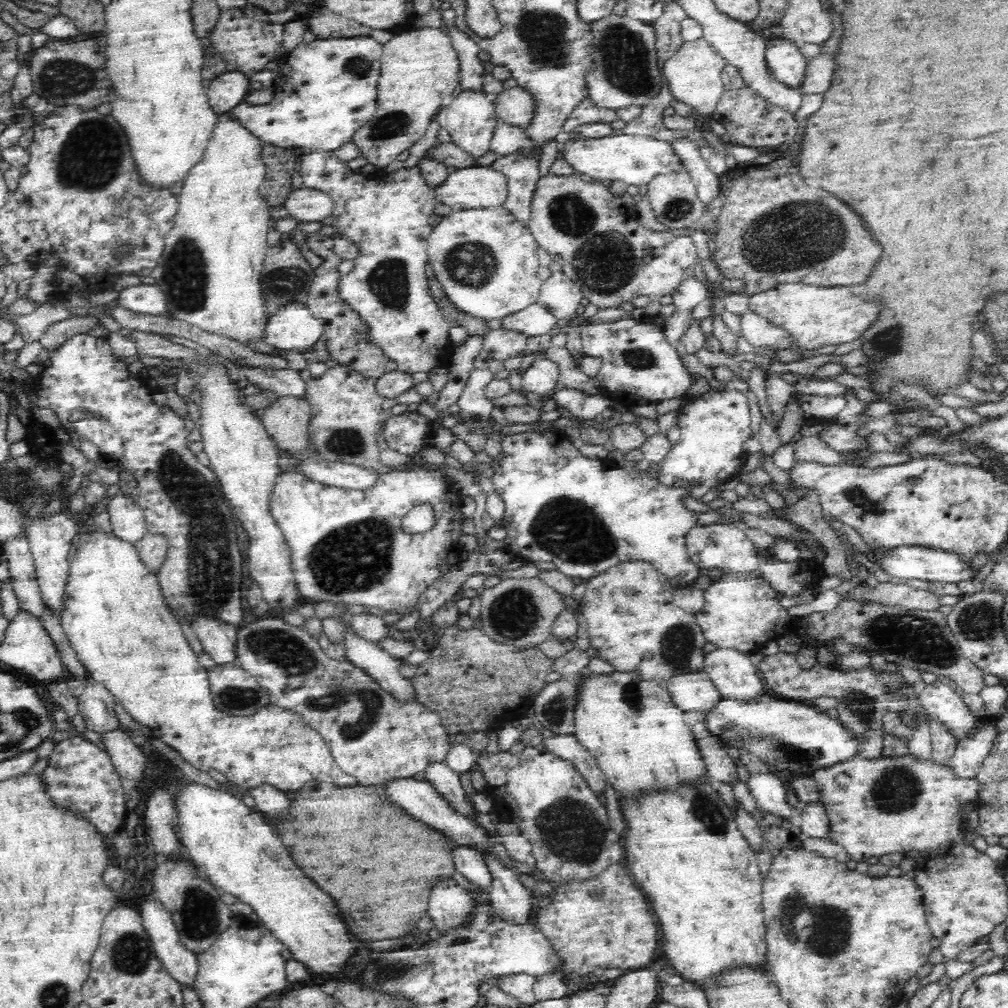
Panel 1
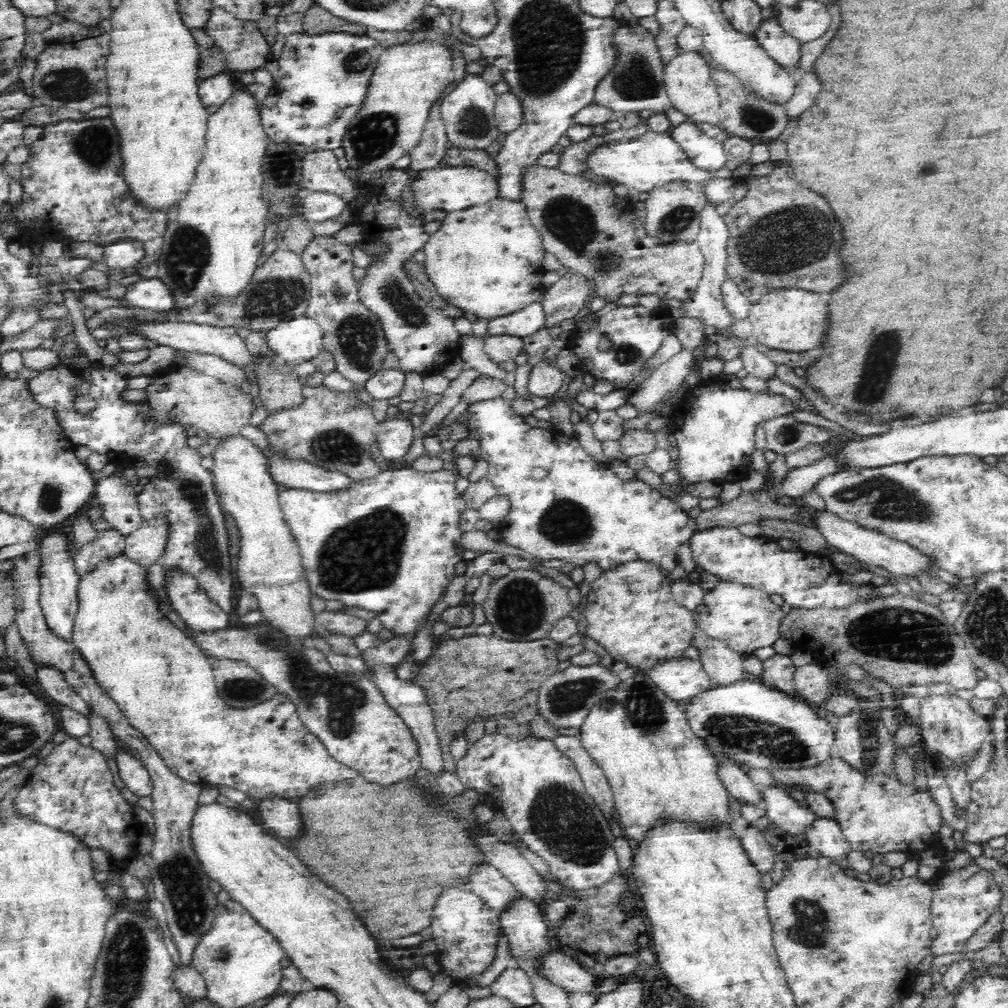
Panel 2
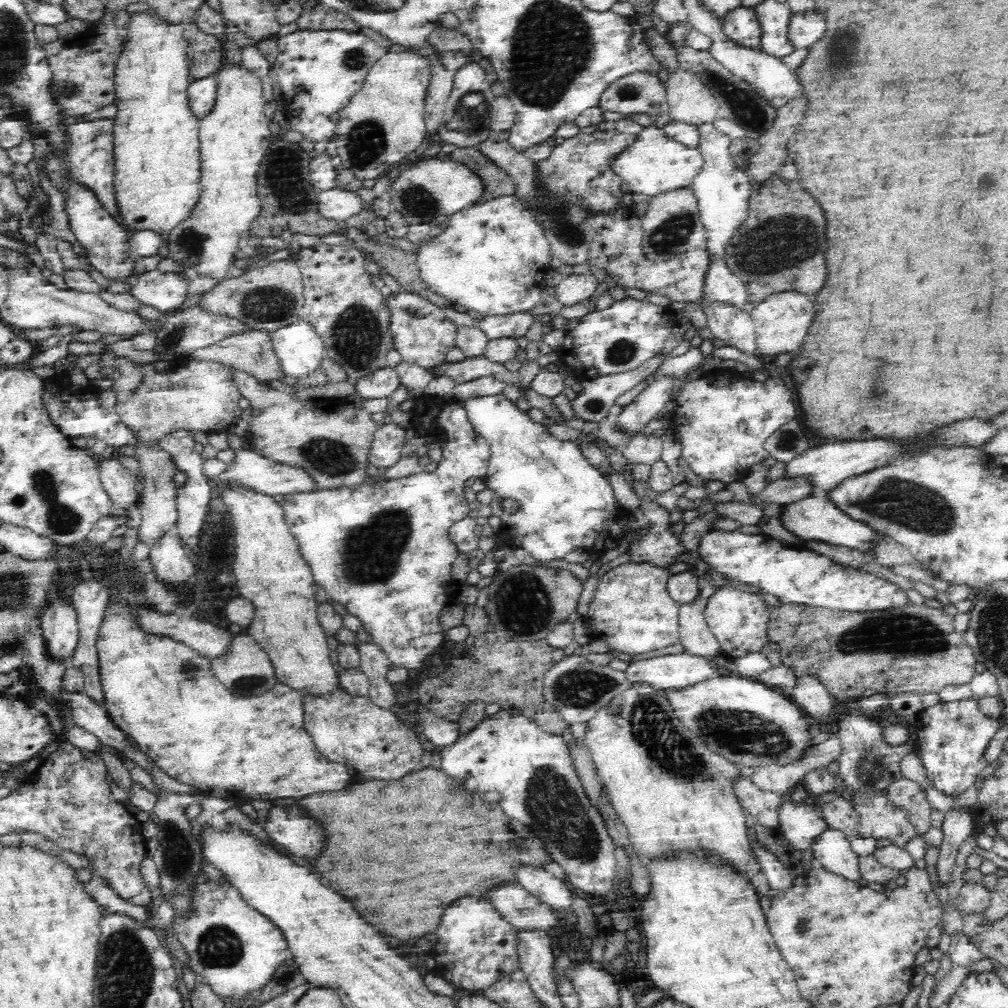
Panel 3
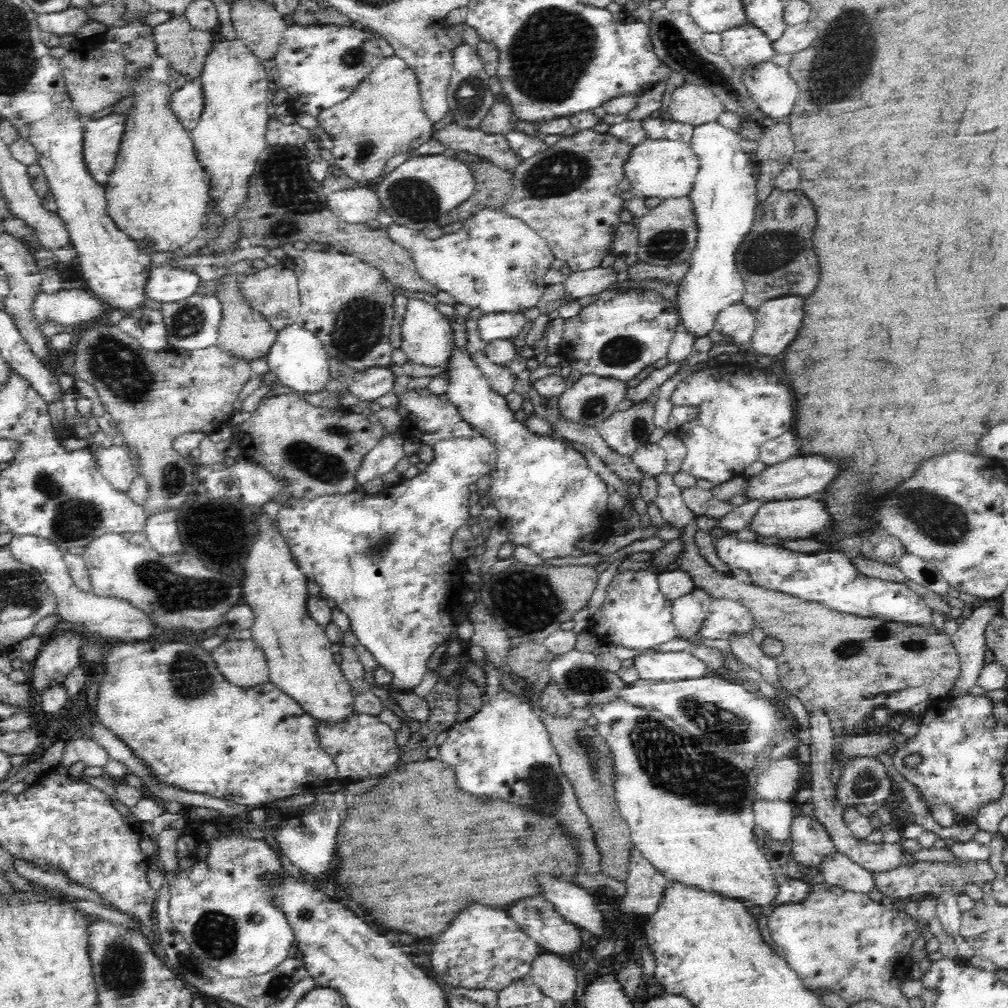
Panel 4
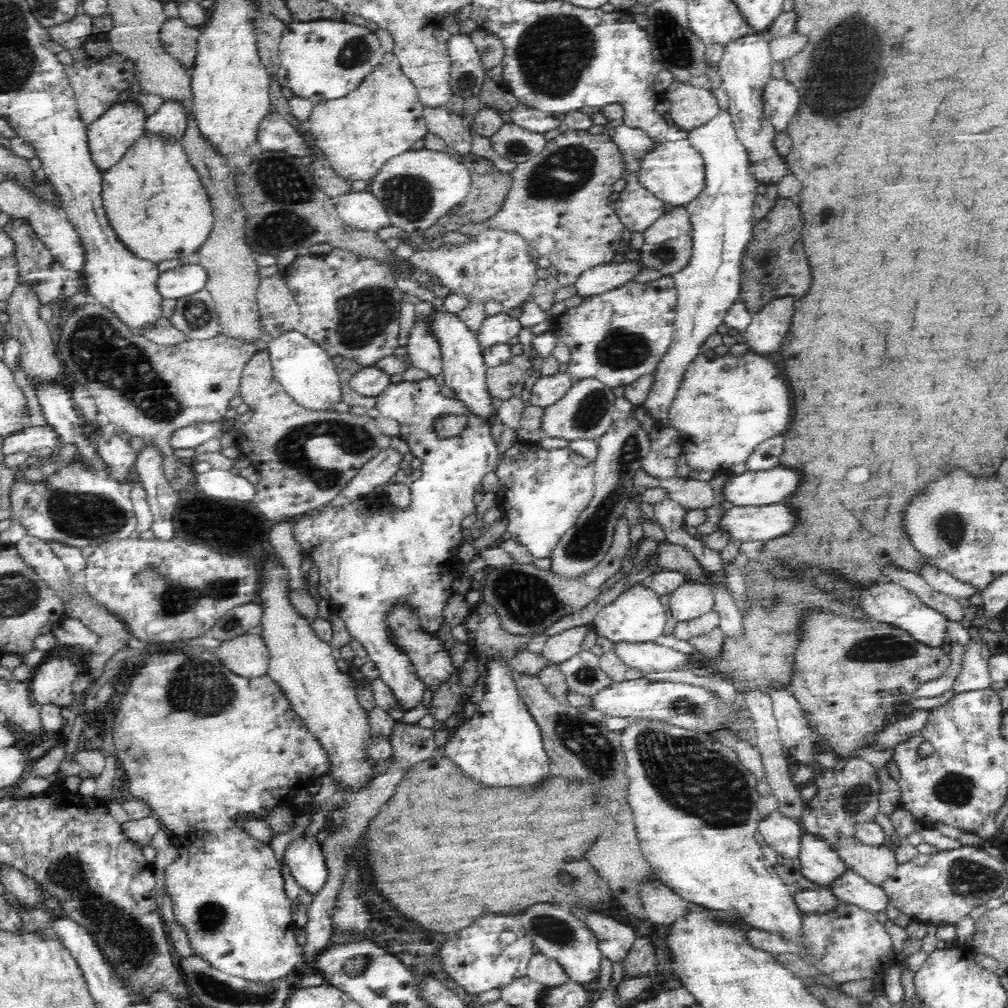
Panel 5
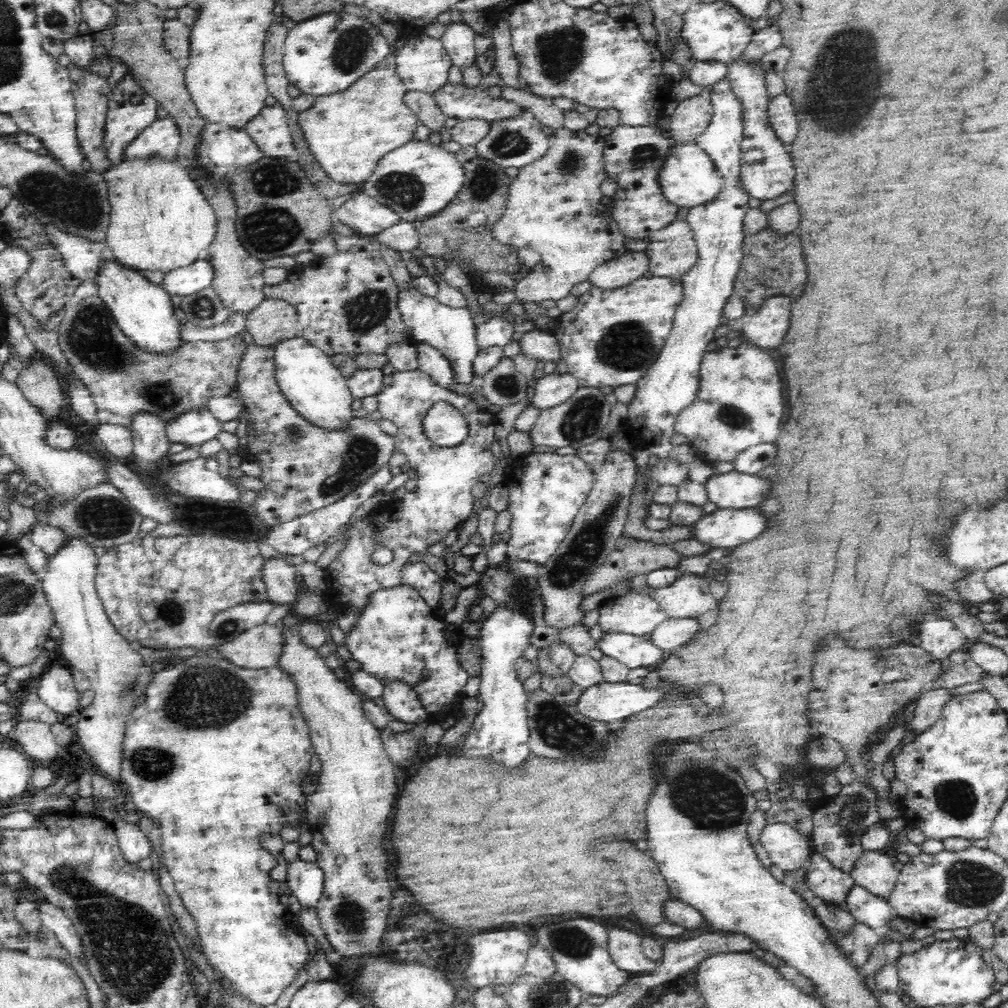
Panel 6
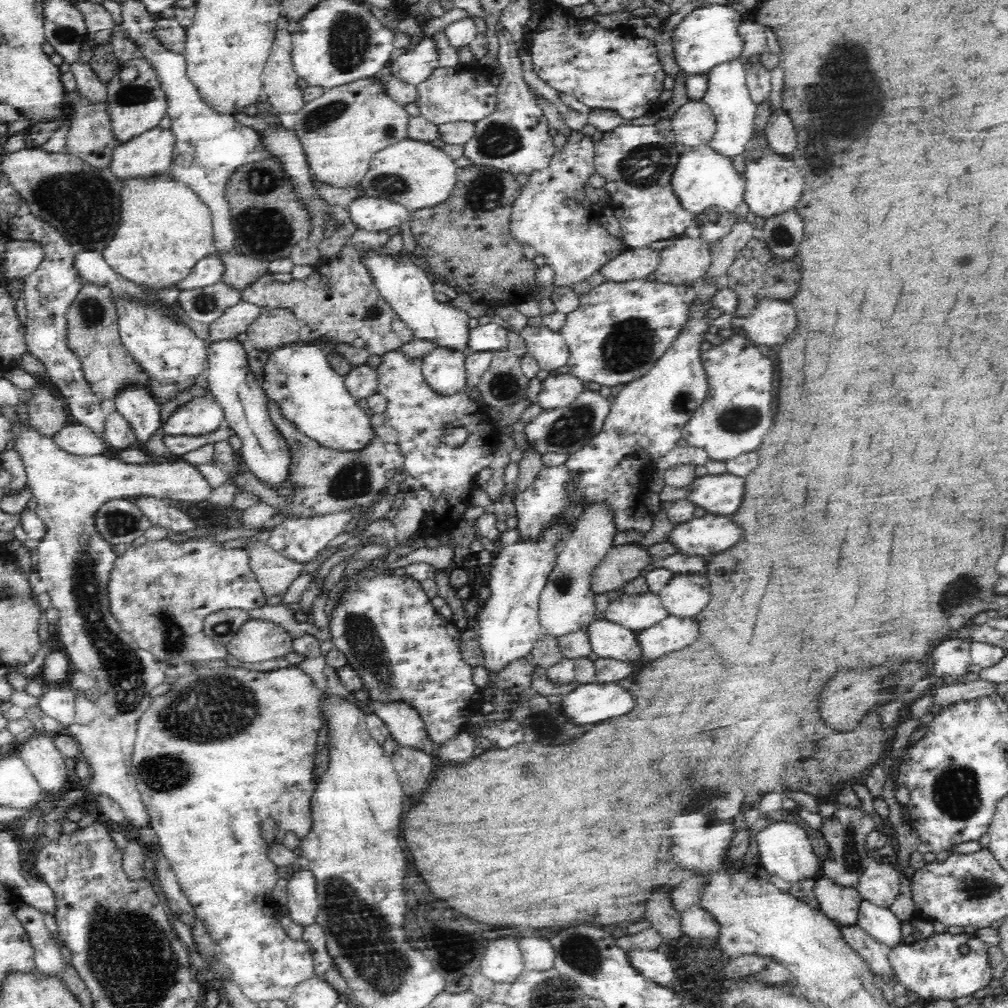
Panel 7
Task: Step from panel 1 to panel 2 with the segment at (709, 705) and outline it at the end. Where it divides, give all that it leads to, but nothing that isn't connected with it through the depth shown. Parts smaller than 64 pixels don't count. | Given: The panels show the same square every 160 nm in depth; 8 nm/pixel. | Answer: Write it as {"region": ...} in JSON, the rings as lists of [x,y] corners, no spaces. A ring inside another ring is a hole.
{"region":[[[699,660],[664,661],[642,673],[683,707],[692,704],[698,694],[711,689],[710,677]]]}

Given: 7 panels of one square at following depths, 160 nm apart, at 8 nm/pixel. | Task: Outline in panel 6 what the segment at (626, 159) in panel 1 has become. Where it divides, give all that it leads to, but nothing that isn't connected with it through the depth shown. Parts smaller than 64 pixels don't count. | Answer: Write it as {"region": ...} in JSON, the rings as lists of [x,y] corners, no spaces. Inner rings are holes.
{"region":[[[674,140],[665,154],[658,174],[658,187],[666,200],[678,207],[690,208],[711,201],[719,188],[724,186],[712,159],[695,141]]]}

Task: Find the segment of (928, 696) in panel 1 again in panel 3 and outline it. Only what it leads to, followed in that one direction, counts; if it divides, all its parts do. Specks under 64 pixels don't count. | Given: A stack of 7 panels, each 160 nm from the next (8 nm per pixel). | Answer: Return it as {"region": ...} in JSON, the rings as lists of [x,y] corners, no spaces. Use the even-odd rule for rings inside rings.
{"region":[[[972,698],[952,702],[941,700],[925,708],[915,725],[915,744],[934,787],[951,796],[952,793],[961,794],[972,784],[978,784],[978,776],[986,767],[984,749],[1000,727],[1001,721],[982,714],[978,703]]]}

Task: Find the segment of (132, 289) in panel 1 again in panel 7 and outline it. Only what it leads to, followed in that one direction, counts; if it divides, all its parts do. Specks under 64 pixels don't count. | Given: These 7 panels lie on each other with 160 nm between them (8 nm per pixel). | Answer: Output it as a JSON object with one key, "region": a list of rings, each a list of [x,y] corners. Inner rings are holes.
{"region":[[[215,252],[210,256],[201,258],[191,268],[190,272],[175,284],[175,287],[182,291],[210,286],[219,282],[224,269],[223,262],[221,262],[220,257]]]}

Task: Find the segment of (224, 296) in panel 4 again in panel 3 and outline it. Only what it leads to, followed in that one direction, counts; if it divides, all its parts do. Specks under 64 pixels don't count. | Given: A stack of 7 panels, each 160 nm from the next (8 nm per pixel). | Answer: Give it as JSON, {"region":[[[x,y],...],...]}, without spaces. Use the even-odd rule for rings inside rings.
{"region":[[[253,329],[250,332],[244,332],[244,334],[238,334],[238,336],[235,334],[234,336],[228,336],[228,338],[218,341],[214,345],[190,350],[188,356],[191,360],[197,360],[198,362],[200,360],[220,362],[237,370],[244,370],[254,376],[260,383],[264,383],[266,387],[280,384],[280,382],[285,384],[291,382],[273,349],[271,333],[265,330]]]}

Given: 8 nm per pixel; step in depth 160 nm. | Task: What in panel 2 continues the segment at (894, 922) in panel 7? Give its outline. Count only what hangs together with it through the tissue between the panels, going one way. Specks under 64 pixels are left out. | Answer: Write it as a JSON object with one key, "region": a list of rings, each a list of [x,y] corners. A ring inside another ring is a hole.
{"region":[[[816,817],[804,832],[809,844],[809,854],[825,856],[844,867],[844,855],[850,852],[841,833],[840,825],[832,817]]]}

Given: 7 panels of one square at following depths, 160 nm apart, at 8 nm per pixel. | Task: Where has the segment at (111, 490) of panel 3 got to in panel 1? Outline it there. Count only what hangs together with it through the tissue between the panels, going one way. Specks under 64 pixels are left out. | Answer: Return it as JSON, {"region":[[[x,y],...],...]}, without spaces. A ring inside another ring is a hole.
{"region":[[[116,492],[108,499],[107,510],[111,530],[118,538],[131,543],[144,538],[147,533],[145,511],[136,505],[129,493]]]}

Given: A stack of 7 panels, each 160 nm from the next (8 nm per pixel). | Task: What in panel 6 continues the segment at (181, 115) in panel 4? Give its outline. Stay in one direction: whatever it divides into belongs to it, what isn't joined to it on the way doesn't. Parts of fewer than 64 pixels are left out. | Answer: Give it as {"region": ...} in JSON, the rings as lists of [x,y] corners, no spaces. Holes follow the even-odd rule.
{"region":[[[170,115],[154,119],[126,148],[124,159],[162,155],[174,159],[180,142],[178,123]]]}

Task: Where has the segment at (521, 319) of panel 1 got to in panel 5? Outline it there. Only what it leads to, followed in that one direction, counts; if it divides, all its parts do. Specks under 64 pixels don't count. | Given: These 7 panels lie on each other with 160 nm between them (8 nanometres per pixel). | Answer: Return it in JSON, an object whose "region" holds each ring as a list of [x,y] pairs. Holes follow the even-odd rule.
{"region":[[[501,311],[496,315],[488,315],[482,326],[475,331],[481,348],[488,348],[495,344],[506,344],[510,338],[514,338],[520,332],[520,328],[522,328],[522,325],[520,325],[518,318],[514,318],[510,312]]]}

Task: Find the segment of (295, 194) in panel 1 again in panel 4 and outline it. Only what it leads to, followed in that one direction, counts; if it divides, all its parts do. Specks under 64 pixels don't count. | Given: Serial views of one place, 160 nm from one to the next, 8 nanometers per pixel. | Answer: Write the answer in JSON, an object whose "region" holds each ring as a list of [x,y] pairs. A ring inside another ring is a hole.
{"region":[[[359,188],[332,191],[327,196],[330,212],[339,221],[365,223],[376,219],[380,213],[380,200],[373,188]]]}

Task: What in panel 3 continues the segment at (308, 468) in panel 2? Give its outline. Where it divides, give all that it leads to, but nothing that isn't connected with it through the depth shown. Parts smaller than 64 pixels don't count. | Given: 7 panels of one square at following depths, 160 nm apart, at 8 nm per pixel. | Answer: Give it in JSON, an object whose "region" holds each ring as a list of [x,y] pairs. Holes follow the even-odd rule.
{"region":[[[250,448],[242,449],[240,453],[236,453],[234,462],[222,474],[215,476],[213,481],[218,488],[226,483],[236,481],[238,485],[246,485],[246,487],[264,491],[264,493],[272,496],[275,494],[310,493],[319,489],[314,477],[304,467],[278,463],[253,452]]]}

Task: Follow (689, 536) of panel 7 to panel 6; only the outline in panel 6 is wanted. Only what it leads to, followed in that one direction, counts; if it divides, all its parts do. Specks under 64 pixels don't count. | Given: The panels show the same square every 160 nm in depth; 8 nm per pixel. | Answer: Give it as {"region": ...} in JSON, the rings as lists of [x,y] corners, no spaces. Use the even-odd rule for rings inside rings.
{"region":[[[719,508],[693,526],[692,537],[712,545],[712,548],[734,549],[758,538],[766,528],[768,518],[760,508]]]}

